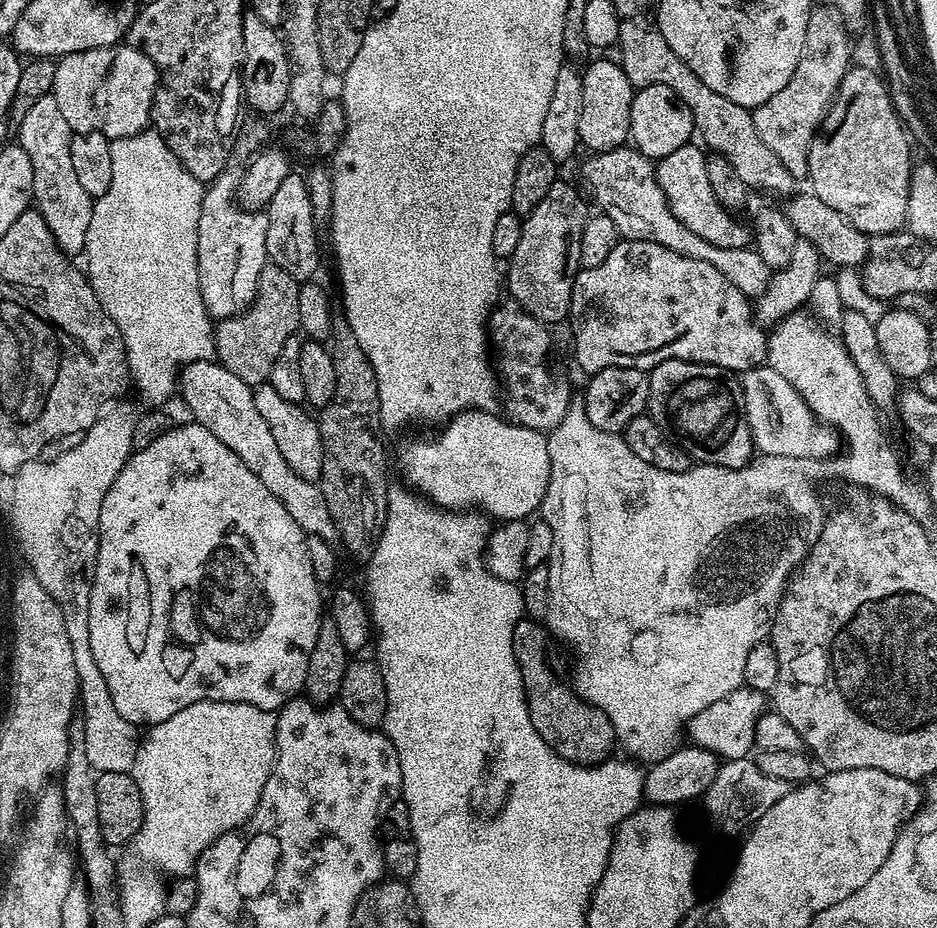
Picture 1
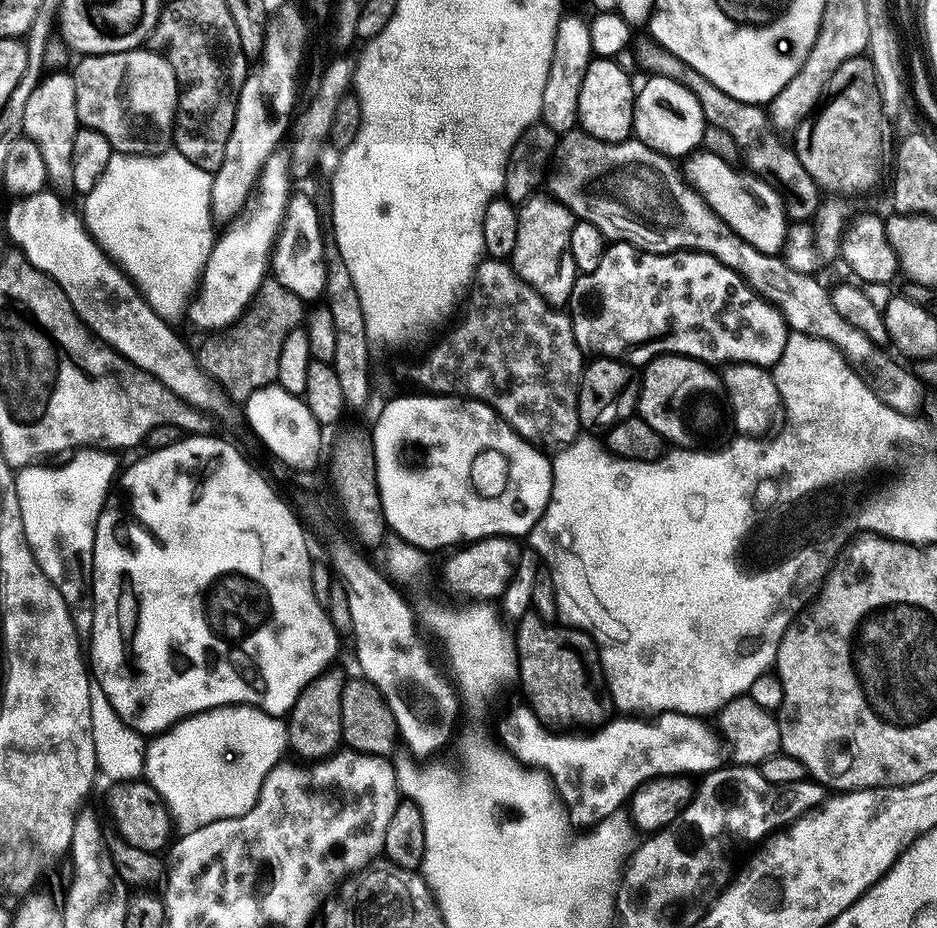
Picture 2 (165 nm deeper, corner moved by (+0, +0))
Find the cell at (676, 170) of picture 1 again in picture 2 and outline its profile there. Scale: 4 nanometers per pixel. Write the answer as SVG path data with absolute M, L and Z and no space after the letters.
M705 150L691 153L683 161L682 171L685 180L725 220L730 230L746 238L746 242L750 242L750 246L754 246L759 252L765 252L771 256L783 253L784 241L788 239L790 221L786 215L786 204L781 193L769 184L767 179L747 170L741 170Z

